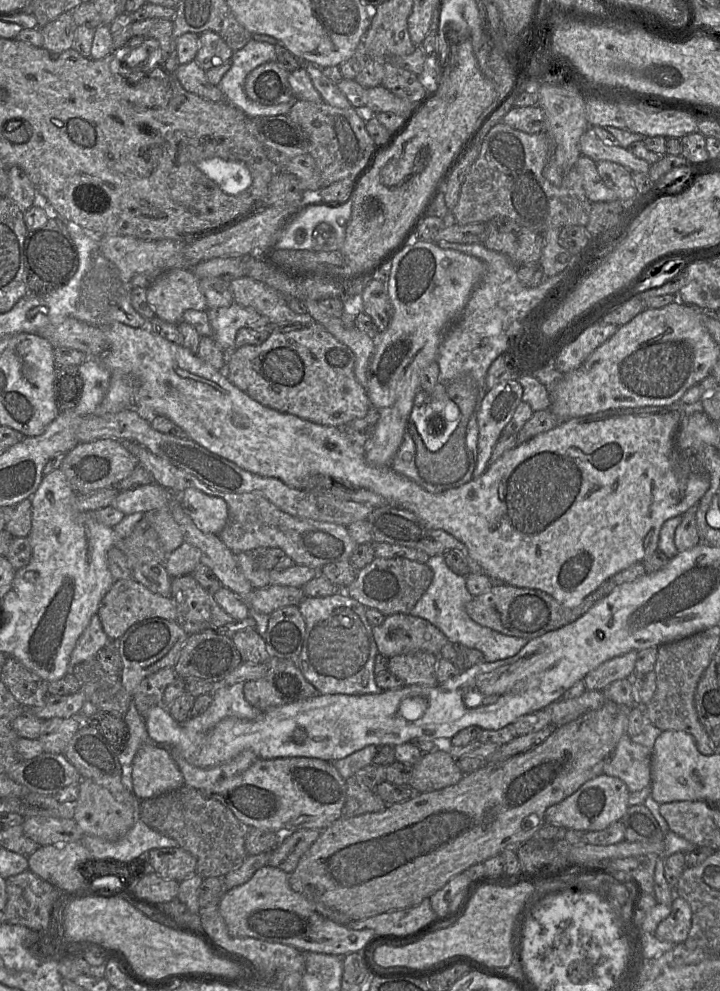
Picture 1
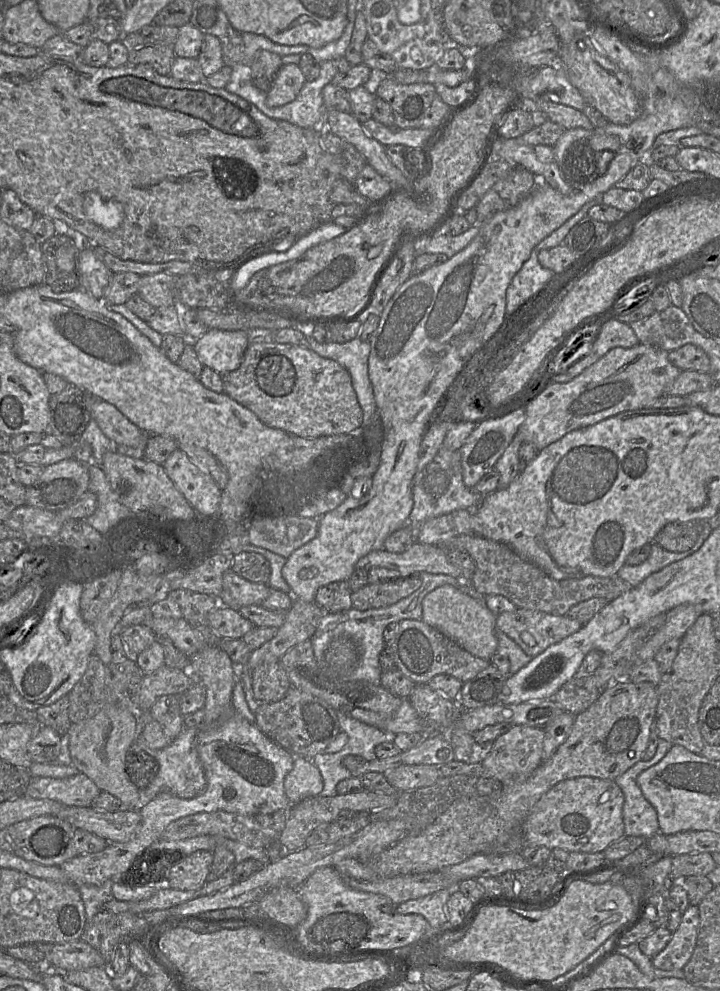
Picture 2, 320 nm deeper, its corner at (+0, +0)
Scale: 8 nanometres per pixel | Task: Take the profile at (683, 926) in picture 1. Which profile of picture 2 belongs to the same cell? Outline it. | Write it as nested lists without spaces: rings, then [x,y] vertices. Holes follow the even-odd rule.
[[[689,905],[683,912],[679,927],[663,950],[652,959],[654,967],[660,970],[681,970],[689,962],[699,933],[699,909]]]

